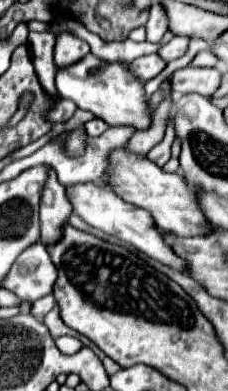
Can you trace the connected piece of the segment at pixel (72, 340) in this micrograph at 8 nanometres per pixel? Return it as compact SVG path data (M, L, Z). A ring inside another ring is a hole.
M58 337L56 345L62 353L76 353L76 349L82 347L80 339L76 339L76 337Z

